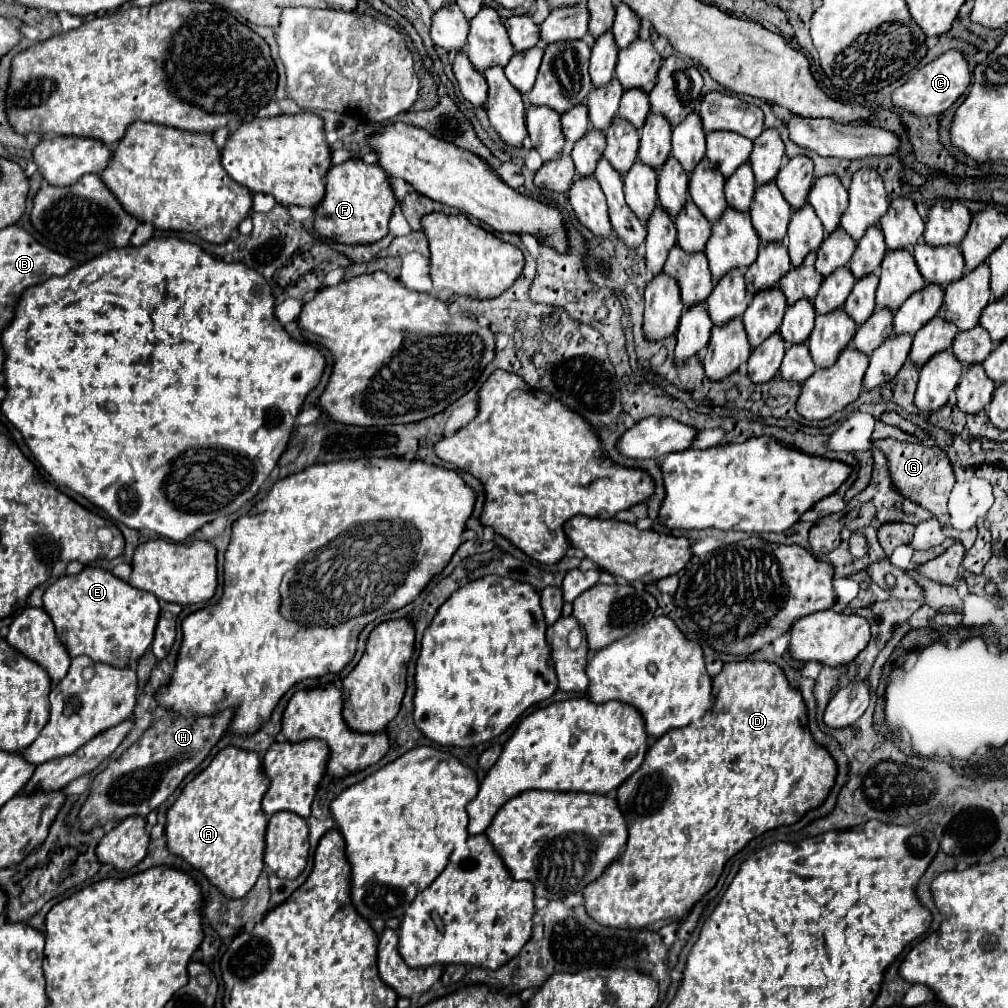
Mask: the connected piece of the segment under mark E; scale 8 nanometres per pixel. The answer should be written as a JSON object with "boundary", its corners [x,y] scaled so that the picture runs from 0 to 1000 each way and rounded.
{"boundary":[[[85,563],[77,570],[65,570],[52,578],[44,588],[44,604],[50,608],[69,652],[85,650],[95,658],[133,662],[151,640],[159,598],[151,588],[133,584],[109,566]]]}

